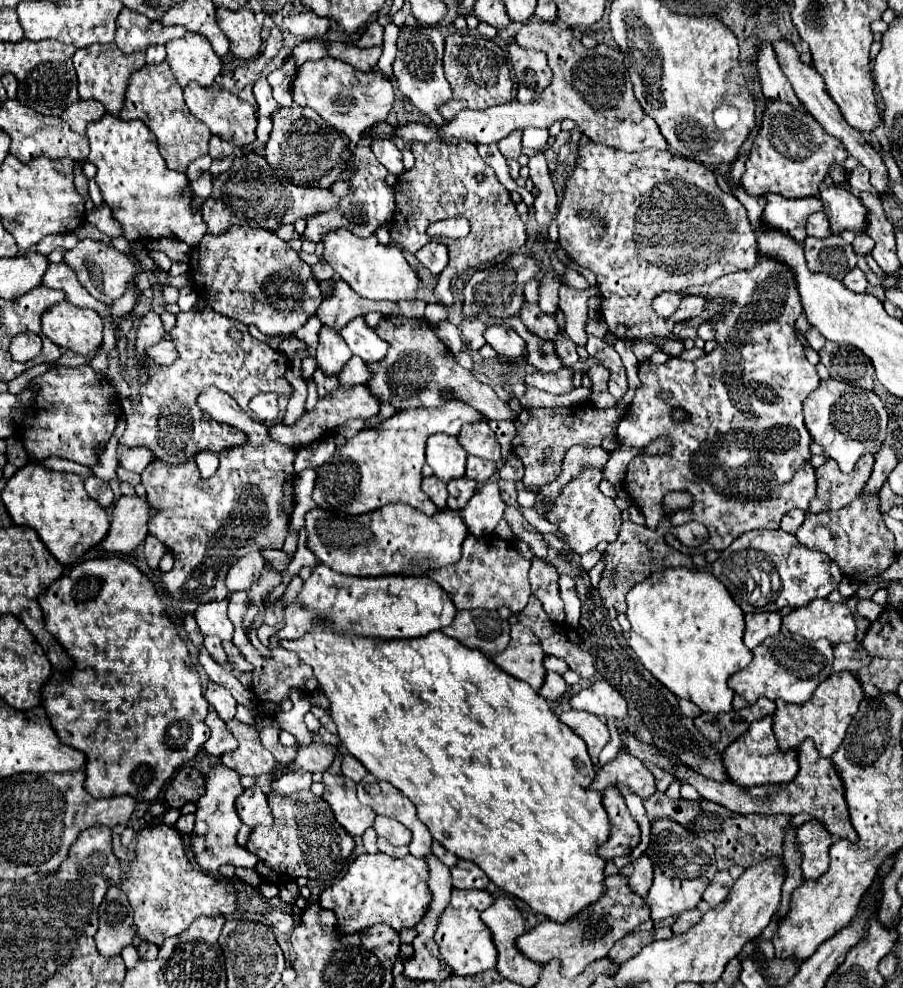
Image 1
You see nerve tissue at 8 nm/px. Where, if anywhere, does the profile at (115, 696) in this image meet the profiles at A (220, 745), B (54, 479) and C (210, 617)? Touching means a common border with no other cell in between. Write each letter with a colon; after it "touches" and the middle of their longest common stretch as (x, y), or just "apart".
A: touches (208, 728)
B: touches (76, 563)
C: apart

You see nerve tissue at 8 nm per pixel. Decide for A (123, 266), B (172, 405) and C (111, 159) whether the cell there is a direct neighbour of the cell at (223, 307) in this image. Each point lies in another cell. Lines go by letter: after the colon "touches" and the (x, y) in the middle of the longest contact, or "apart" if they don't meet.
A: apart
B: touches (220, 313)
C: touches (200, 239)

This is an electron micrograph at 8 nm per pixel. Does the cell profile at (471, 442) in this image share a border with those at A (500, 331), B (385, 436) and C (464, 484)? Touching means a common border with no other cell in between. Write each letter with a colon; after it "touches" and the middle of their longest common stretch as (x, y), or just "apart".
A: apart
B: touches (468, 423)
C: apart

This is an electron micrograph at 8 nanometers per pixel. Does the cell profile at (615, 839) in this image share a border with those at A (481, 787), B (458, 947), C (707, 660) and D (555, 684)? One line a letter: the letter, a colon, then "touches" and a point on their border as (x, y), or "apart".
A: touches (609, 830)
B: apart
C: apart
D: apart

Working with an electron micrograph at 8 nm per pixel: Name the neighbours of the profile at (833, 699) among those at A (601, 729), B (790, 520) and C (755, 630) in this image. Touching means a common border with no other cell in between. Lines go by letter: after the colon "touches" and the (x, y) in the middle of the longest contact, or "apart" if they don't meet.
A: apart
B: apart
C: apart

